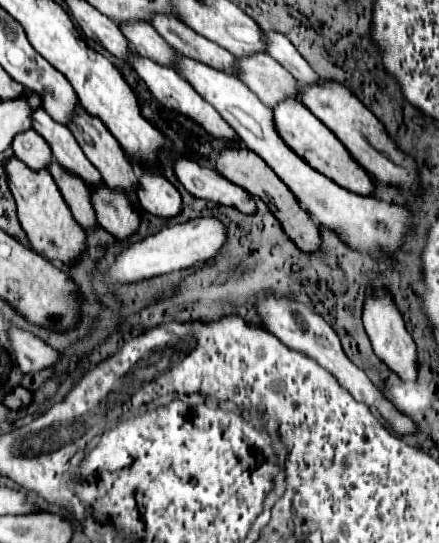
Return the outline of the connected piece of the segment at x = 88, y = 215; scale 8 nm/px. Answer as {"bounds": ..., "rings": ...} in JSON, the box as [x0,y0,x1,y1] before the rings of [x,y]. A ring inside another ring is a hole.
{"bounds":[48,161,98,231],"rings":[[[56,161],[48,167],[48,171],[52,173],[66,205],[72,211],[72,217],[78,221],[78,225],[86,231],[94,229],[98,225],[96,217],[94,217],[94,207],[90,205],[90,191],[86,189],[84,181],[78,179],[76,175],[64,171]]]}

